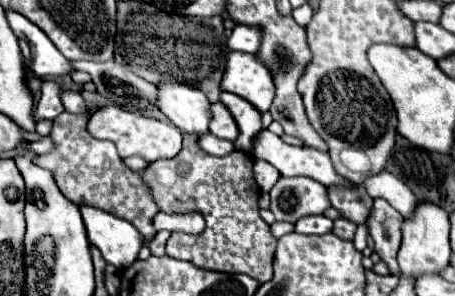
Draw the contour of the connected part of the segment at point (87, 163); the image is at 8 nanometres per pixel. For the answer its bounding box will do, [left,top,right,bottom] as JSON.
[33,110,159,242]

